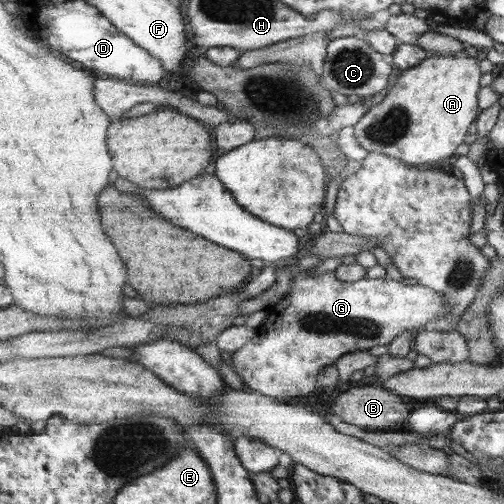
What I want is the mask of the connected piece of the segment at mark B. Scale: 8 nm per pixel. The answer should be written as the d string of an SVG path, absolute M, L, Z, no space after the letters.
M359 386L341 393L326 415L340 417L344 423L354 424L368 431L403 430L412 415L409 404L401 396L386 390L384 387Z

